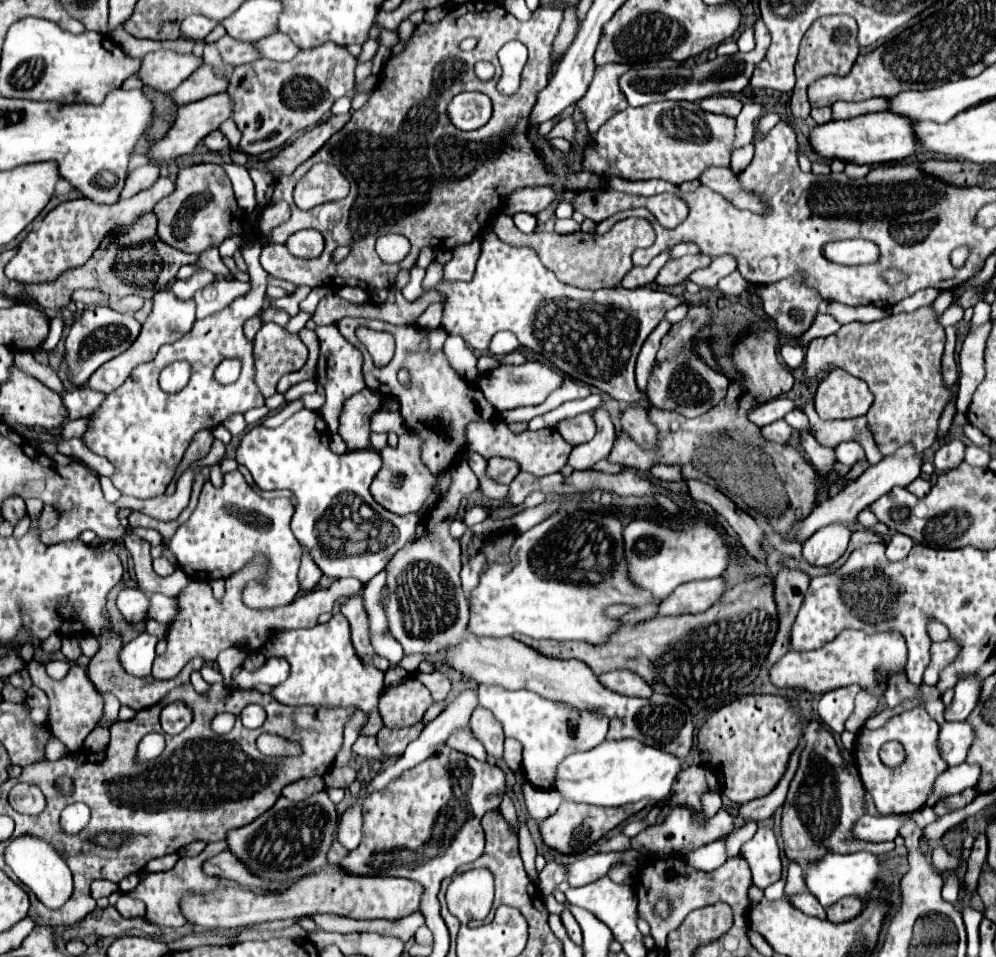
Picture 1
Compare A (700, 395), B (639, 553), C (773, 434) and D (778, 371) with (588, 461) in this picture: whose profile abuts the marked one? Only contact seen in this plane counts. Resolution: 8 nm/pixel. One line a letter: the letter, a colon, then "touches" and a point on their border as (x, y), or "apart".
A: apart
B: apart
C: apart
D: touches (613, 445)

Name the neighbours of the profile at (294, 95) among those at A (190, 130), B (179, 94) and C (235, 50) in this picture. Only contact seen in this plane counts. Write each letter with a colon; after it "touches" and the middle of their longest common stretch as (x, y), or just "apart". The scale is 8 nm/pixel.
A: touches (232, 102)
B: touches (228, 84)
C: touches (245, 63)

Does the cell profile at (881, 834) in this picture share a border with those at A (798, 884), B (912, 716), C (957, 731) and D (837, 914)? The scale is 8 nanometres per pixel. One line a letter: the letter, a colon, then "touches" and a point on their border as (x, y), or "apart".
A: apart
B: touches (890, 814)
C: apart
D: apart

